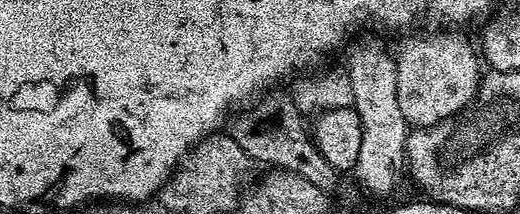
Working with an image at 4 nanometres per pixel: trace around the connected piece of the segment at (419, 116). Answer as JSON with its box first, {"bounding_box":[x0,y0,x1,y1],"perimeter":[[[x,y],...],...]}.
{"bounding_box":[395,29,481,128],"perimeter":[[[447,29],[451,31],[443,31],[440,35],[419,35],[416,39],[411,39],[404,45],[400,51],[397,51],[397,58],[395,60],[395,68],[397,69],[397,101],[401,105],[401,113],[405,113],[408,124],[412,128],[416,127],[432,127],[435,123],[442,122],[443,119],[453,119],[464,107],[470,105],[471,100],[474,99],[476,93],[479,91],[481,82],[481,70],[479,71],[479,63],[481,67],[481,55],[478,50],[471,48],[471,43],[463,35],[458,35],[458,30]]]}

